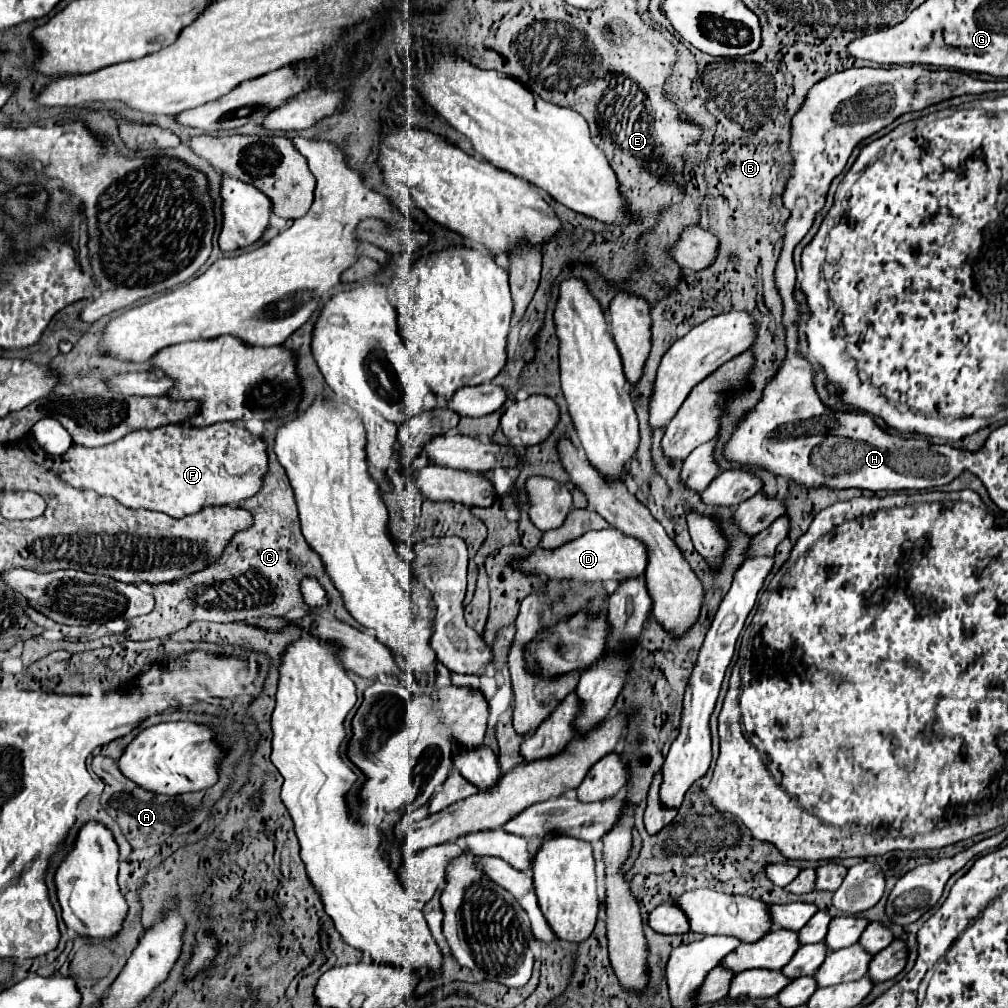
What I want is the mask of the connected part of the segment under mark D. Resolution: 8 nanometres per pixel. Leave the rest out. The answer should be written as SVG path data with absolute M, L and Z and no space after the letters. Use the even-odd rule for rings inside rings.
M618 529L588 531L578 539L572 539L556 549L536 547L526 557L510 561L512 569L518 569L522 575L546 575L552 581L576 581L576 583L594 583L594 581L622 581L628 577L638 577L644 573L648 563L646 547L634 539L626 537Z

